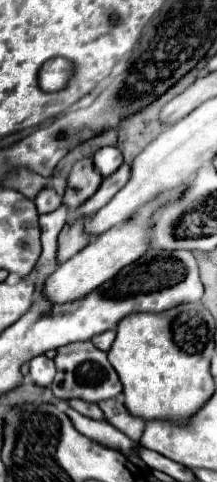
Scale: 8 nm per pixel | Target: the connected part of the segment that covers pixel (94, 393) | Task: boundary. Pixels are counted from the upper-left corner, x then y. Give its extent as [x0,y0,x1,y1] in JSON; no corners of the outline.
[51,342,121,402]

